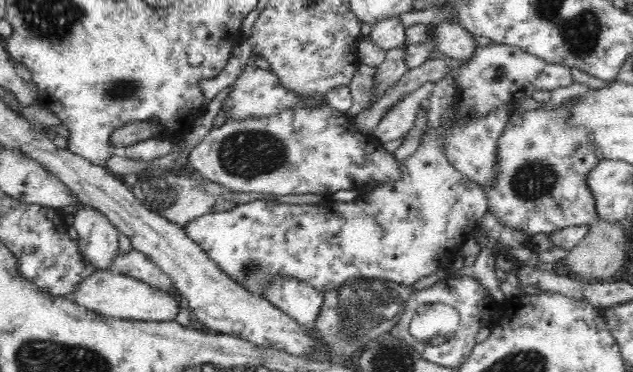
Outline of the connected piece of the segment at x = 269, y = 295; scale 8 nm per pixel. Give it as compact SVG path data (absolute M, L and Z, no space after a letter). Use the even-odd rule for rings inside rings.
M285 276L276 278L264 290L264 297L311 333L324 303L324 295L313 286Z

